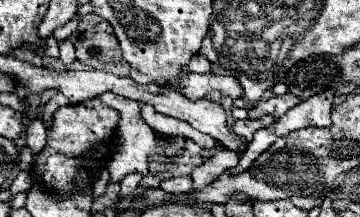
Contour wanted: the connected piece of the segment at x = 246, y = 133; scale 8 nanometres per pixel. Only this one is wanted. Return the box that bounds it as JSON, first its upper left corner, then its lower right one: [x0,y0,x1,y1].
[233,115,275,141]

